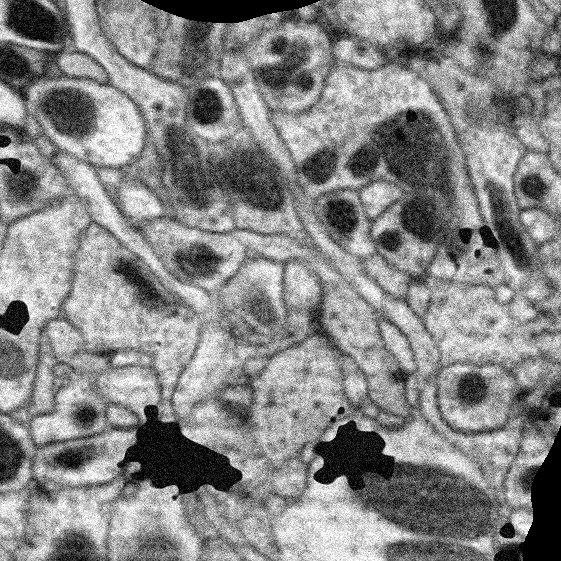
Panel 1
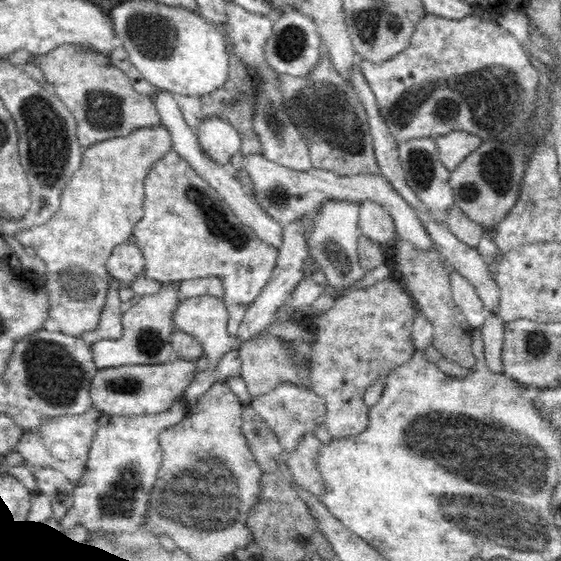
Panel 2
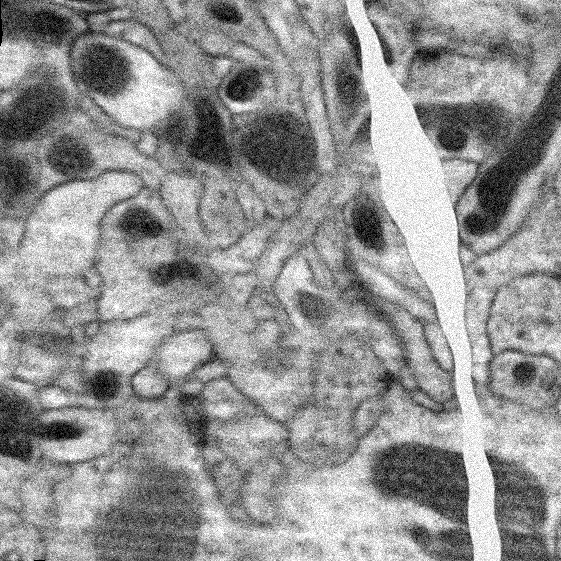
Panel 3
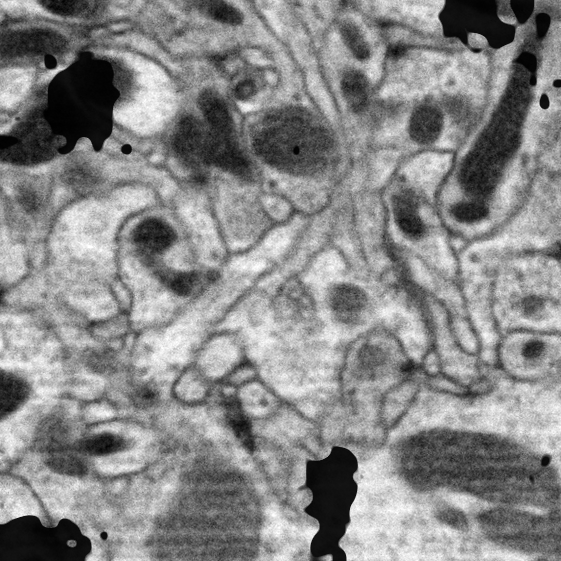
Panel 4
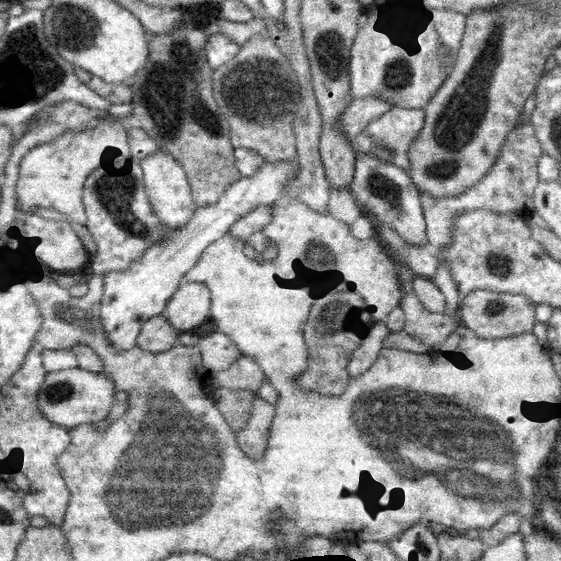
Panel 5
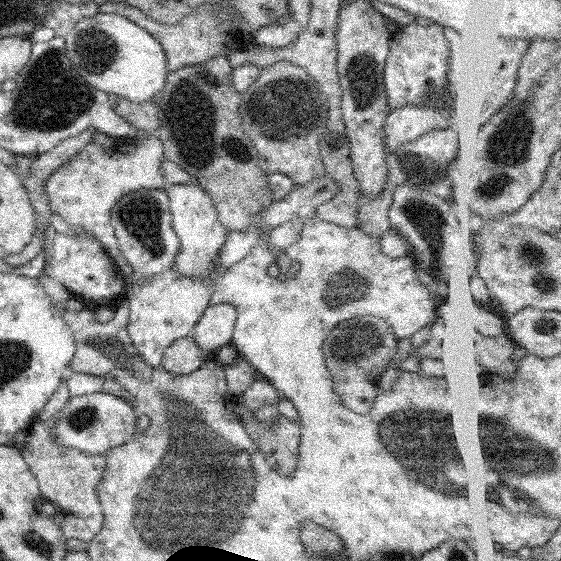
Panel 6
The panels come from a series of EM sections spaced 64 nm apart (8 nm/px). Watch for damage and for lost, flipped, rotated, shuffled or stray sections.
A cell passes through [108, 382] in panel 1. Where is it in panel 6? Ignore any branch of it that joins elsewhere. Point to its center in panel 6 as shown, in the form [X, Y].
[215, 329]

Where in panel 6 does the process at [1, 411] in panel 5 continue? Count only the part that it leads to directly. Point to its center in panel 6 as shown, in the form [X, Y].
[66, 476]

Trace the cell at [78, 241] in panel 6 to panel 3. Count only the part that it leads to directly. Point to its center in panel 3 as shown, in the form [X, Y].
[70, 292]

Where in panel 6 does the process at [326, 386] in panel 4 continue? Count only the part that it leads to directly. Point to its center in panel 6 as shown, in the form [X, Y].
[387, 484]

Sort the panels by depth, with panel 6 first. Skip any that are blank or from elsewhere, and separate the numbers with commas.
6, 5, 4, 3, 2, 1

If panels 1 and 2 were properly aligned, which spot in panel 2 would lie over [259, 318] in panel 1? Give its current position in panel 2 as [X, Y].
[330, 259]

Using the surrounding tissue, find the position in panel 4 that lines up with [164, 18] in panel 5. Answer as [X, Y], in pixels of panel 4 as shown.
[191, 68]

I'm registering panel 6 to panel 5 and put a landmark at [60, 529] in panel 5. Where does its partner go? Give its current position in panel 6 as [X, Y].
[94, 554]

